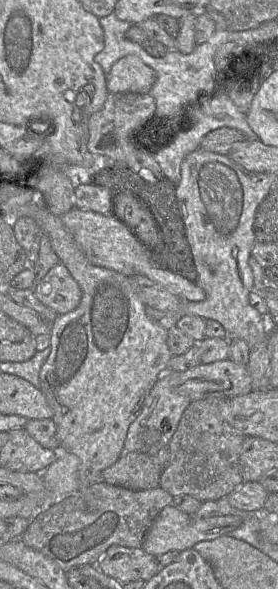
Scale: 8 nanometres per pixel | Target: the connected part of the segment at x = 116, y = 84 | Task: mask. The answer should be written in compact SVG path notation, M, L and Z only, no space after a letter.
M135 55L119 59L106 76L106 86L110 93L147 94L155 81L155 71Z

